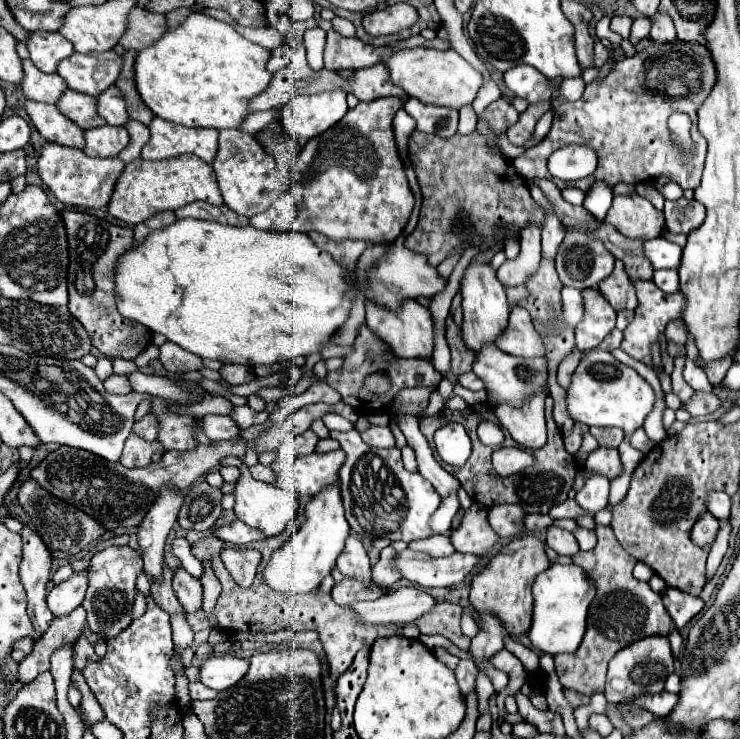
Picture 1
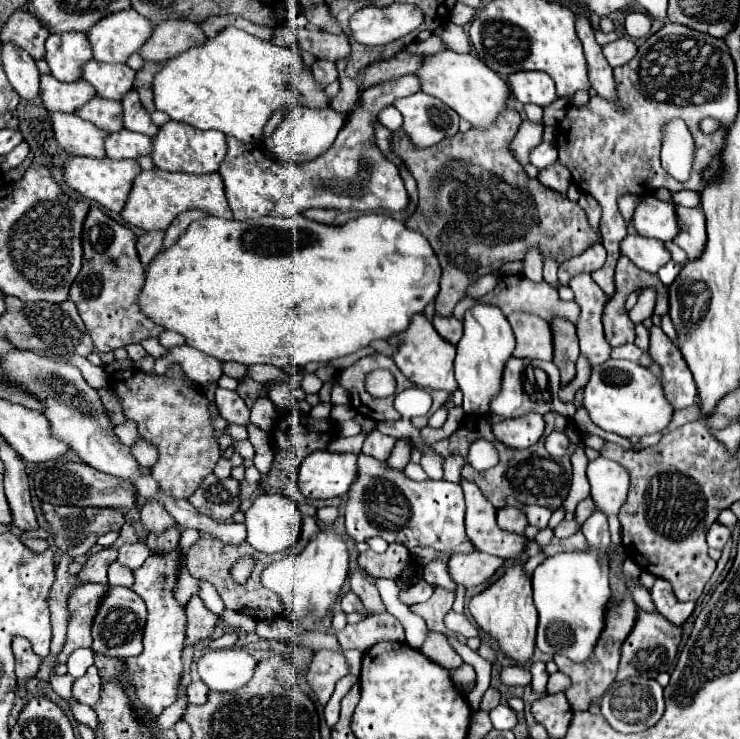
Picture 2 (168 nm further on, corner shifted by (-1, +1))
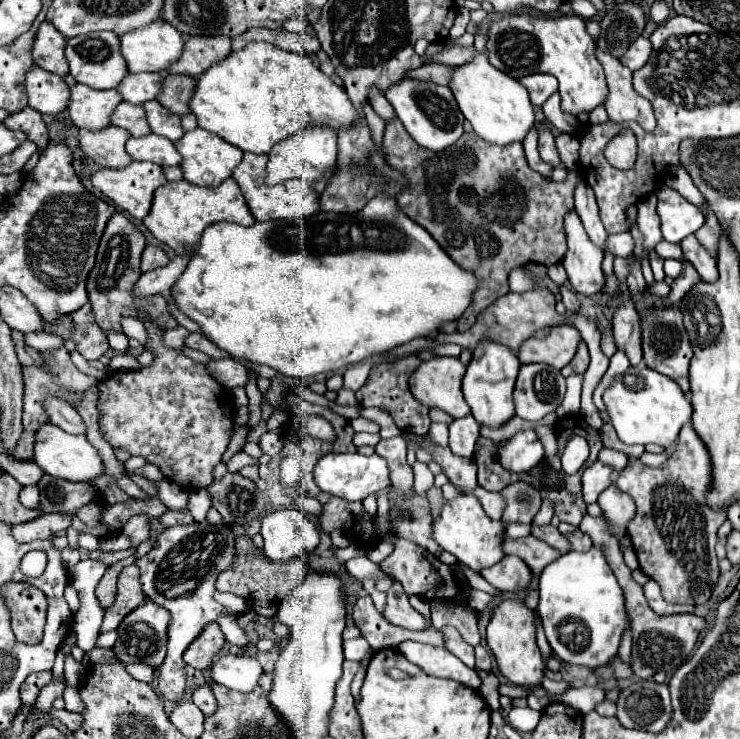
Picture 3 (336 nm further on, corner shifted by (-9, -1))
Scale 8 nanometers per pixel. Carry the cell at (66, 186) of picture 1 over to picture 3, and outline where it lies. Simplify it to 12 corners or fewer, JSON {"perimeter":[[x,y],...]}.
{"perimeter":[[160,165],[98,169],[92,183],[140,221],[168,179]]}

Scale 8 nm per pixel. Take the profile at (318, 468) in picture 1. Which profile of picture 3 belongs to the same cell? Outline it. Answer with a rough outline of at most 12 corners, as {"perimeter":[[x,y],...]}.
{"perimeter":[[324,455],[314,479],[326,493],[364,501],[390,487],[380,455]]}

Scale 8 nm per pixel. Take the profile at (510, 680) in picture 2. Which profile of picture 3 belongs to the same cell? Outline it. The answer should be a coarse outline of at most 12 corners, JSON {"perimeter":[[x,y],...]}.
{"perimeter":[[543,677],[541,685],[550,694],[563,694],[570,687],[564,680]]}

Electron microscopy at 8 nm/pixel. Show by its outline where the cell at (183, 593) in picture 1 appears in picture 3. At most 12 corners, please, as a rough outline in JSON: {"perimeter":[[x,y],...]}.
{"perimeter":[[216,623],[186,649],[184,661],[208,669],[226,639]]}

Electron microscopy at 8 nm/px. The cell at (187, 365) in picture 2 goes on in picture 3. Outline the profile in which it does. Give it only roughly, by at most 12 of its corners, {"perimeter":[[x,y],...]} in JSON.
{"perimeter":[[234,359],[208,363],[226,389],[244,387],[248,369]]}

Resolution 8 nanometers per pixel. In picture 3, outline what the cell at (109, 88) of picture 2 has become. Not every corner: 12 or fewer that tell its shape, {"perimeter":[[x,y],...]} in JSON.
{"perimeter":[[130,73],[118,87],[124,101],[158,97],[164,75]]}

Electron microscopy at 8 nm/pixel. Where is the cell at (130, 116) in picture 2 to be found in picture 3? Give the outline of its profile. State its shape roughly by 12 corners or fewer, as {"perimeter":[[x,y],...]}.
{"perimeter":[[158,101],[144,103],[152,133],[178,141],[180,117]]}

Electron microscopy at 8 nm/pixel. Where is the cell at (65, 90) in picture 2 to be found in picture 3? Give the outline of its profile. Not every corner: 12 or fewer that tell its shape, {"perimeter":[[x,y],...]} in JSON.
{"perimeter":[[74,85],[68,113],[78,129],[100,131],[118,89]]}

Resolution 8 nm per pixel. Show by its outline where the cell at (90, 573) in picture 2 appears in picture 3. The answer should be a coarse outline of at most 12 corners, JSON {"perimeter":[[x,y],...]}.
{"perimeter":[[134,515],[122,533],[138,547],[150,537],[150,519]]}

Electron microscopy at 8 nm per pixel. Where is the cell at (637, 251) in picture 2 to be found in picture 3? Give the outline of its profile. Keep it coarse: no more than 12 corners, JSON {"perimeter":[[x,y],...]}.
{"perimeter":[[628,231],[608,235],[606,253],[628,257],[634,241]]}

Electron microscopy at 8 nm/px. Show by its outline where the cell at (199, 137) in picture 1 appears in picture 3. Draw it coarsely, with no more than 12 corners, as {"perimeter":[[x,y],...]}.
{"perimeter":[[206,129],[178,143],[184,179],[218,187],[242,151]]}

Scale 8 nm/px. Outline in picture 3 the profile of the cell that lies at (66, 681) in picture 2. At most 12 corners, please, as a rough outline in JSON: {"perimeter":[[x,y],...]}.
{"perimeter":[[70,653],[64,661],[66,683],[78,687],[84,681],[82,663]]}

